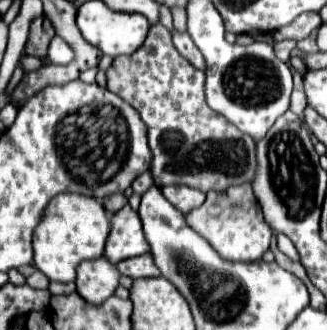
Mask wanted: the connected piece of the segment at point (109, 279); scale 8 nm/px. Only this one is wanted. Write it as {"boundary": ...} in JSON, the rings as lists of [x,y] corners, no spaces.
{"boundary":[[[105,257],[83,261],[77,269],[75,279],[77,293],[91,305],[101,305],[101,301],[107,301],[107,297],[115,295],[115,289],[119,287],[119,277],[121,273],[117,271],[117,267]]]}

